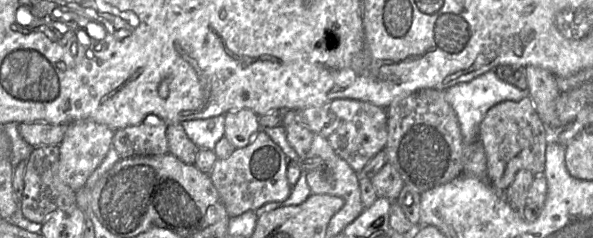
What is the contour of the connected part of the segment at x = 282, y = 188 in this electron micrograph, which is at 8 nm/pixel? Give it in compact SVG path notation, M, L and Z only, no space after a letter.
M263 129L247 146L235 148L226 158L217 158L209 176L230 218L255 211L269 202L287 199L292 190L287 180L288 161L282 149Z

